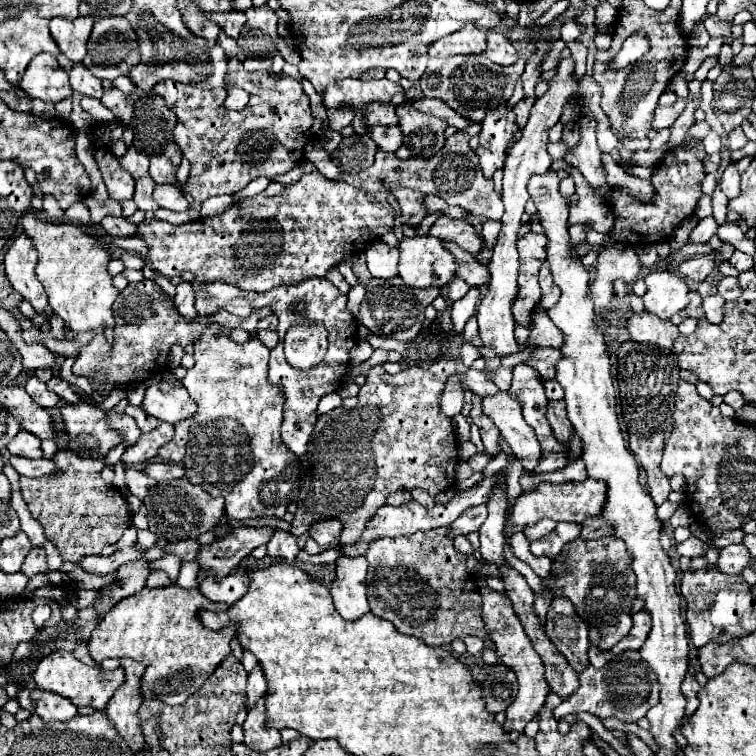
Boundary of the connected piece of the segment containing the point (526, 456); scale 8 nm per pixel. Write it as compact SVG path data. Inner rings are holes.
M498 391L496 395L482 399L482 409L486 417L490 417L500 429L516 457L522 459L524 469L532 471L536 467L536 461L540 459L540 445L534 429L522 417L520 403L512 401L506 391Z

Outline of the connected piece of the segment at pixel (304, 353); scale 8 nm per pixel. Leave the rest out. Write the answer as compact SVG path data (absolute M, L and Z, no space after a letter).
M320 323L292 325L284 337L284 355L294 369L316 367L328 349L328 331Z

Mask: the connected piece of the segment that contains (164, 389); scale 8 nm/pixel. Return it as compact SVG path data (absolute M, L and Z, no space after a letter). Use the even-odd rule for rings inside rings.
M154 383L146 389L142 409L168 423L178 423L196 413L196 403L182 383Z

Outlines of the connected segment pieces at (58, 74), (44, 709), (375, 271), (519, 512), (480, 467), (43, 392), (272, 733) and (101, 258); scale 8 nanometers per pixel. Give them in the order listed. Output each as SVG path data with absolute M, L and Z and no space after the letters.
M40 53L30 61L20 87L28 97L36 97L46 103L58 103L72 95L68 73L58 65L56 57L48 53Z
M40 689L20 691L18 703L22 709L28 709L30 713L38 715L44 723L72 721L78 715L78 707L72 705L72 701L68 701L66 697L60 697L56 693L40 691Z
M374 241L366 249L366 263L372 273L372 277L390 279L396 277L396 265L398 265L398 249L386 245L384 241Z
M586 479L582 483L560 483L560 485L540 483L532 491L522 491L516 497L516 501L510 503L506 517L516 527L536 525L544 517L548 517L556 523L560 523L560 521L582 523L586 517L594 517L594 515L602 513L604 495L606 495L606 485L604 485L604 481L596 481L596 479Z
M476 453L476 455L472 455L466 463L470 465L472 471L484 471L484 467L490 463L490 459L492 459L492 457L488 457L486 453Z
M32 375L32 377L28 379L28 383L26 383L26 391L34 397L34 401L36 401L38 405L42 405L42 407L46 407L46 409L56 407L58 399L60 399L56 393L48 391L46 383L42 383L36 375Z
M264 697L248 711L248 717L242 725L244 729L244 745L256 753L274 749L278 745L282 745L282 737L280 731L276 729L266 729L264 725L266 715L264 715Z
M24 215L22 223L24 223L24 233L32 239L32 243L38 251L36 275L38 275L38 281L46 289L48 305L54 309L54 313L58 317L64 319L70 335L92 331L92 333L104 333L110 339L112 325L114 325L112 303L118 297L118 289L112 285L112 277L106 273L106 267L110 261L108 249L102 243L96 243L88 233L80 231L78 225L72 225L72 223L44 223L44 221L36 219L34 215Z

